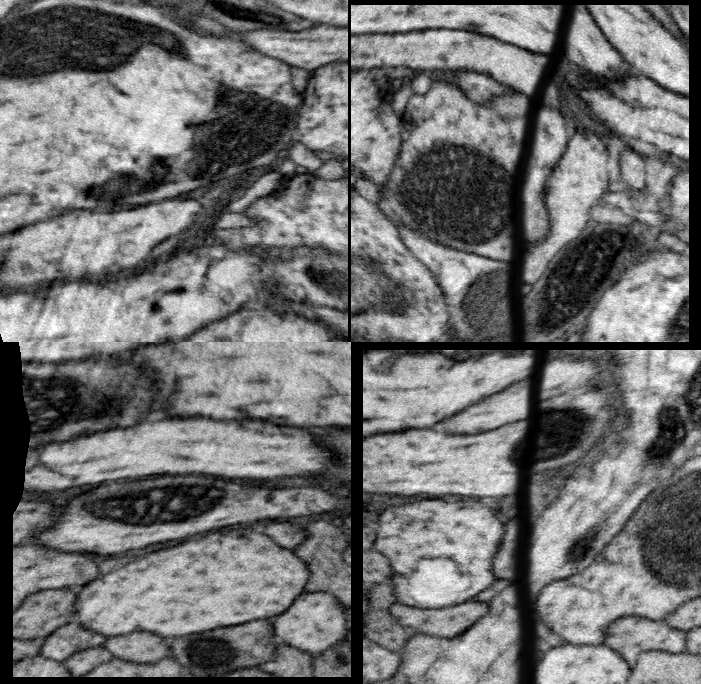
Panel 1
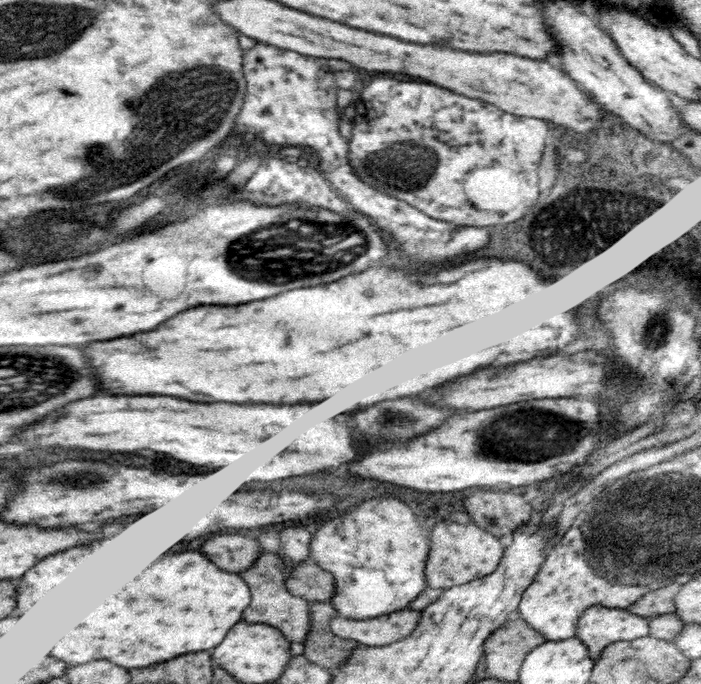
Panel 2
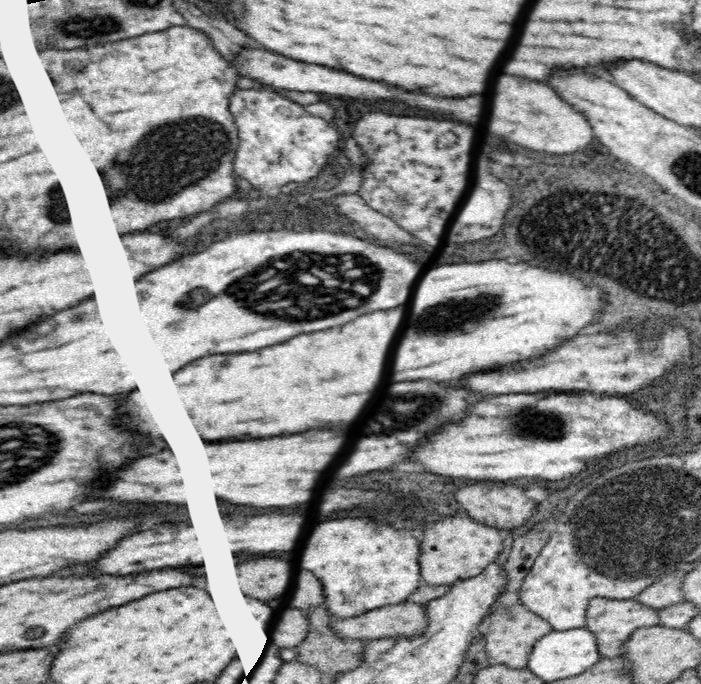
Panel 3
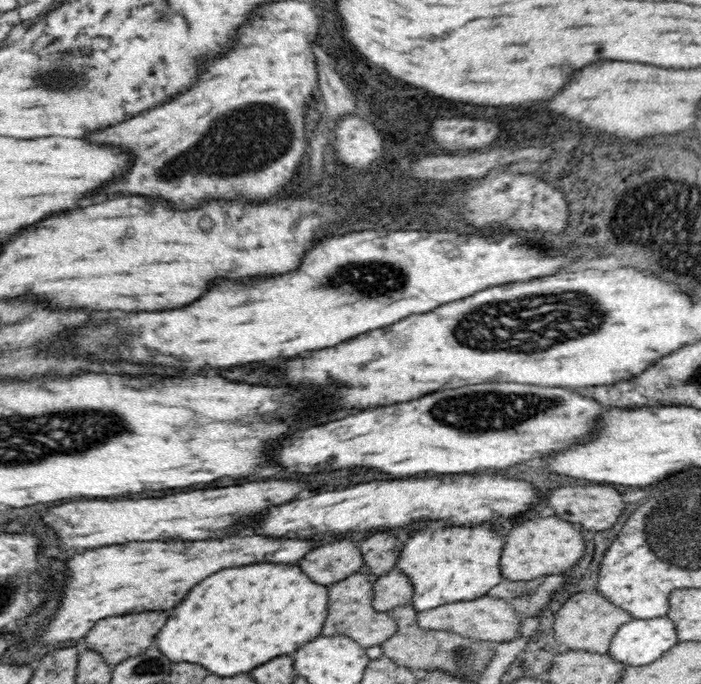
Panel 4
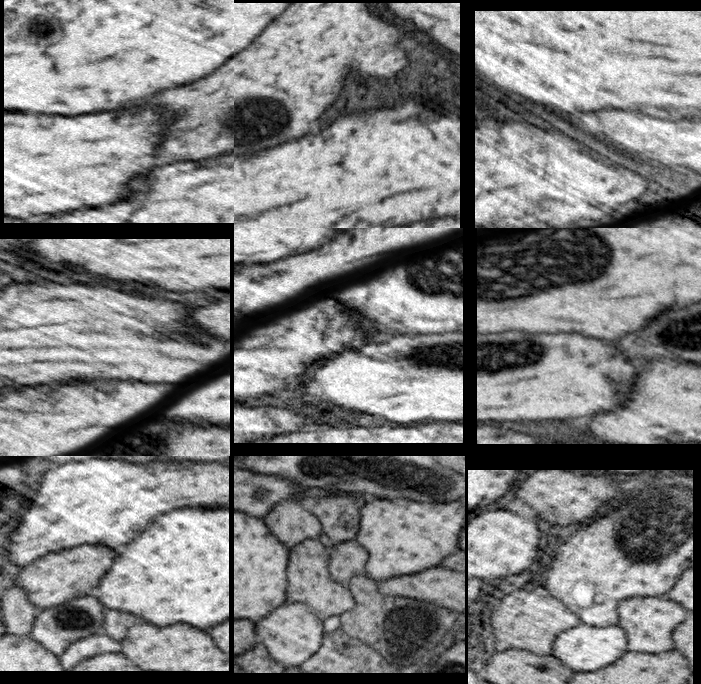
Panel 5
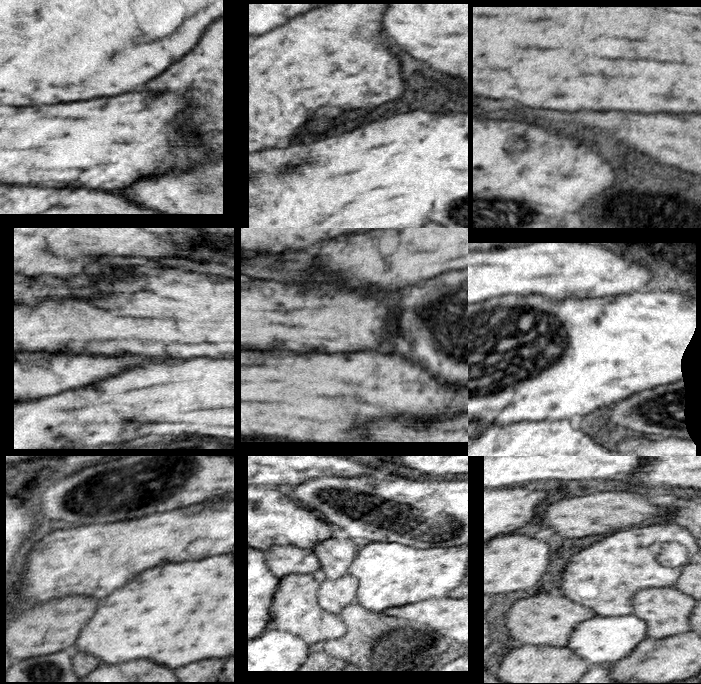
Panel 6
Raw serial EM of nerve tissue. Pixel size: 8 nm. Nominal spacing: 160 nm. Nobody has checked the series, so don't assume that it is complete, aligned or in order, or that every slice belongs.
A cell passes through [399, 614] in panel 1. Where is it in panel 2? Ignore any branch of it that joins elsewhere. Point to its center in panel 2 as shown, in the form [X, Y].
[387, 631]

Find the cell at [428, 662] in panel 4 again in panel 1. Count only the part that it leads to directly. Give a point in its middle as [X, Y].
[381, 627]

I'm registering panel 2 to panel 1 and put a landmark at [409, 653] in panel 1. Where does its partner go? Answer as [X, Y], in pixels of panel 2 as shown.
[329, 661]

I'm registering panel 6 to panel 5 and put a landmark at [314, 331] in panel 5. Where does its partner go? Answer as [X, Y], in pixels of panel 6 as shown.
[306, 376]

